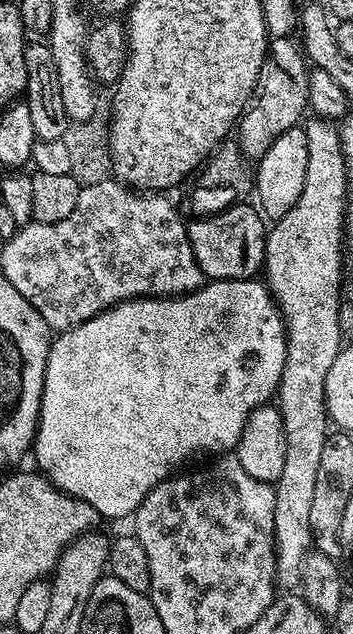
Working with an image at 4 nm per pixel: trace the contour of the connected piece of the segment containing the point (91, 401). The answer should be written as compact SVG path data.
M239 278L233 282L212 280L201 285L200 289L179 296L149 296L131 298L128 302L119 302L109 310L103 310L98 316L78 324L74 328L55 335L52 347L48 349L48 363L44 377L44 391L40 405L40 422L36 426L34 455L39 473L54 483L71 498L81 498L99 512L101 519L124 518L135 515L136 509L146 500L146 496L159 482L165 482L181 469L183 462L196 458L199 454L220 456L235 451L242 430L251 417L253 410L271 403L280 389L282 368L286 364L288 335L284 329L284 319L280 317L280 308L272 291L263 281L251 278Z

